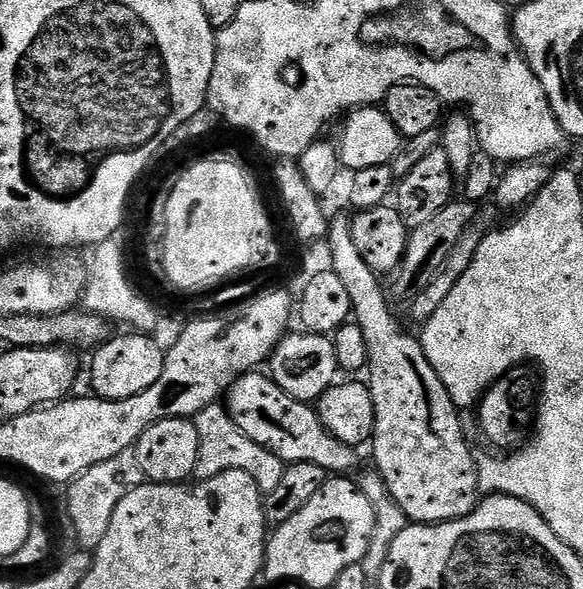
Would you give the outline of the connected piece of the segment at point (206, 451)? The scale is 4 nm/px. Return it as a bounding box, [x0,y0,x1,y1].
[193,402,286,494]

